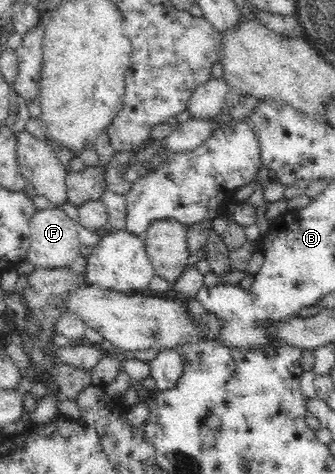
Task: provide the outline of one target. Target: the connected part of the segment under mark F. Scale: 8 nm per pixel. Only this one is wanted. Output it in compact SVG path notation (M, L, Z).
M60 207L37 210L30 219L30 245L24 257L35 268L66 267L80 255L81 241L77 233L79 223L71 220Z

